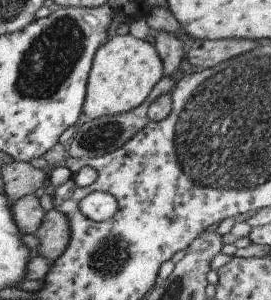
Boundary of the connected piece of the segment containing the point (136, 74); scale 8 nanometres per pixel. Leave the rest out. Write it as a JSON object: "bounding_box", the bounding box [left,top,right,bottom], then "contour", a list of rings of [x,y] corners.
{"bounding_box":[82,34,163,119],"contour":[[[111,34],[107,42],[104,42],[95,52],[94,59],[86,80],[86,89],[82,112],[90,119],[120,115],[136,109],[150,93],[155,83],[163,77],[161,59],[158,57],[154,46],[149,40],[133,38],[131,35],[116,36]]]}

